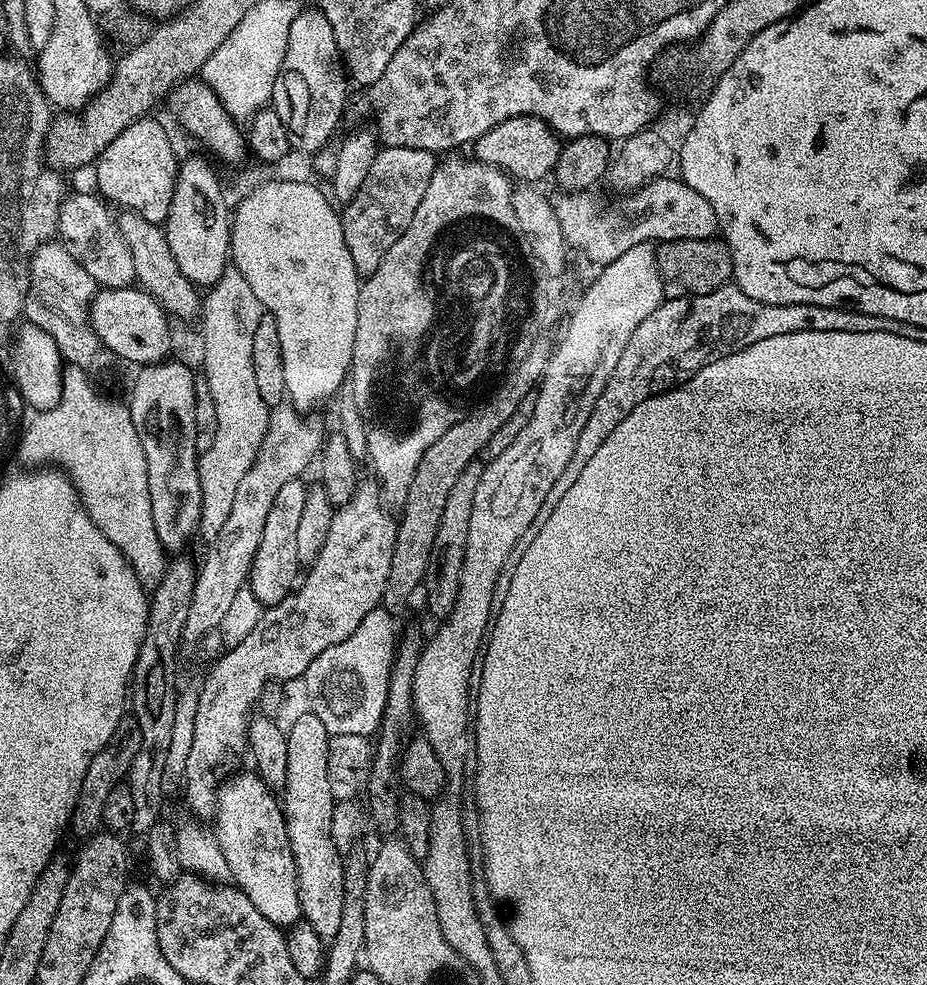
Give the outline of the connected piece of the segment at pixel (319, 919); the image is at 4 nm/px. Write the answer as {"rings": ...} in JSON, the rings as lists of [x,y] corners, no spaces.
{"rings":[[[304,710],[292,725],[287,725],[286,735],[286,782],[282,789],[282,807],[296,863],[300,915],[322,941],[330,942],[341,925],[346,860],[334,846],[334,838],[330,838],[332,812],[338,801],[330,790],[329,735],[322,718],[310,710]]]}

